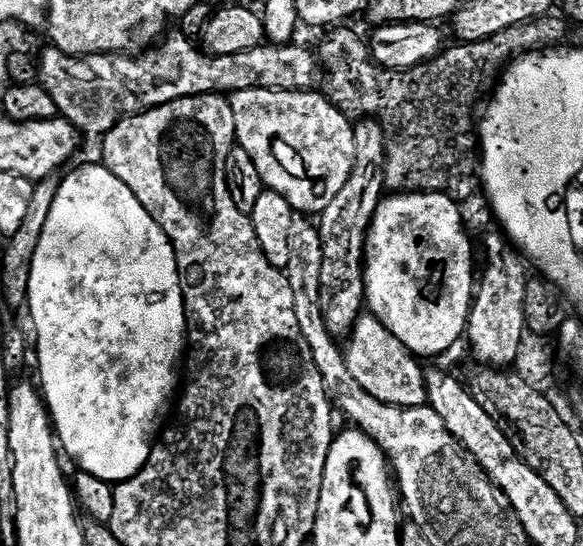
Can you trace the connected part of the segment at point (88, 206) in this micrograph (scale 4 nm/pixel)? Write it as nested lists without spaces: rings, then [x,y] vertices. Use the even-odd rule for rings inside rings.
[[[104,163],[85,164],[82,168],[75,169],[69,177],[66,175],[62,179],[53,205],[47,214],[46,225],[43,226],[39,244],[33,254],[28,308],[29,316],[33,319],[33,332],[37,335],[37,368],[41,371],[39,388],[43,393],[45,406],[49,409],[55,436],[64,455],[66,452],[77,463],[76,467],[80,471],[95,474],[95,478],[106,480],[114,486],[123,480],[130,480],[131,477],[137,476],[149,457],[151,441],[158,431],[157,419],[160,418],[161,411],[164,410],[165,403],[173,392],[173,387],[175,392],[179,384],[178,368],[187,352],[185,299],[181,289],[175,250],[167,234],[163,234],[159,222],[155,222],[155,218],[151,218],[151,214],[143,210],[139,198],[135,198],[135,194],[131,194],[131,190],[127,190],[127,186],[119,182],[119,178],[115,178],[115,174],[111,174],[111,170],[105,167]]]

